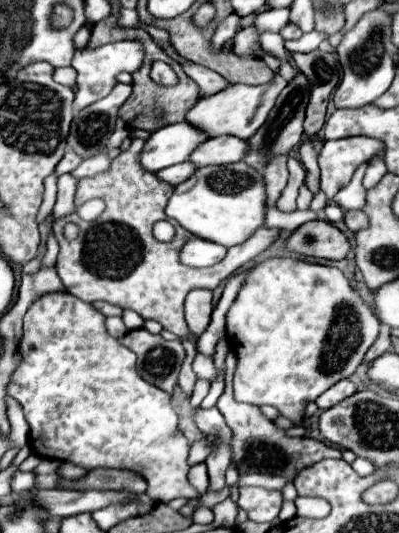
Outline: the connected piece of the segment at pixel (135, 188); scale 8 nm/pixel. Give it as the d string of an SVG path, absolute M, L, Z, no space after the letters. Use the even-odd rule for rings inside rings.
M133 139L131 147L119 153L105 173L85 177L77 183L75 205L83 205L85 201L99 197L105 201L105 211L95 221L83 221L77 213L71 213L69 217L53 223L53 231L59 241L57 273L65 289L81 301L107 301L119 307L123 303L123 309L133 309L143 319L159 321L167 331L183 337L187 333L183 315L183 301L187 293L191 289L213 291L242 265L253 261L267 247L271 247L279 239L281 229L257 229L257 233L253 233L253 237L244 243L228 248L225 259L213 267L193 269L181 265L177 255L167 255L167 249L177 249L179 253L179 247L187 239L189 231L177 225L177 221L169 219L163 211L173 193L173 185L159 181L155 173L139 167L137 157L143 149L143 143L143 139ZM161 219L171 221L175 227L175 237L169 243L161 243L153 237L153 225ZM67 223L75 223L79 227L79 237L67 239L63 235L63 227Z

